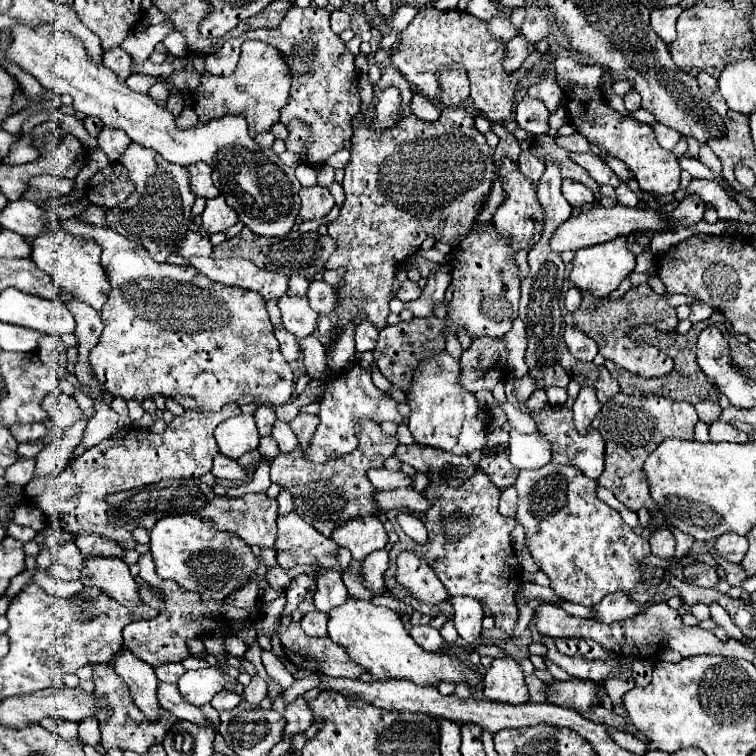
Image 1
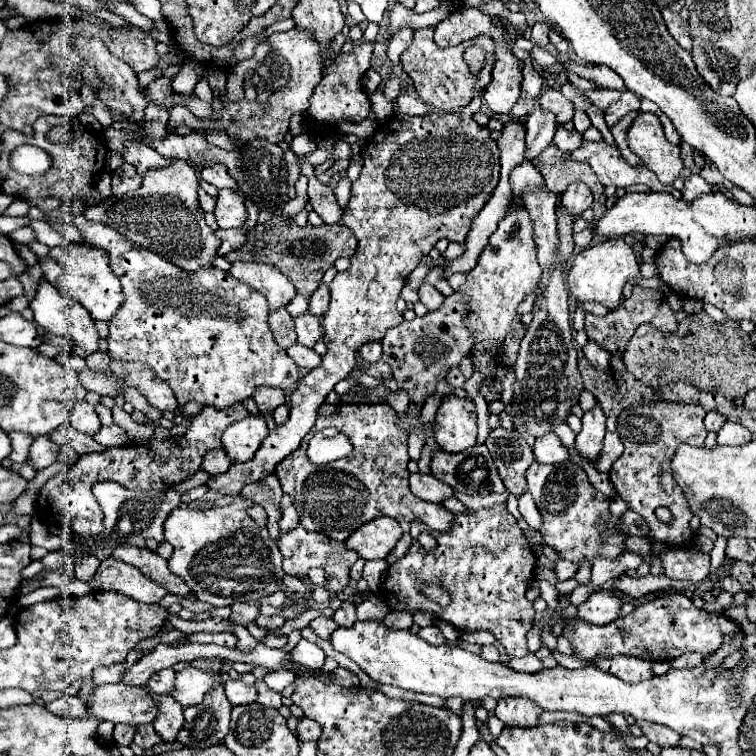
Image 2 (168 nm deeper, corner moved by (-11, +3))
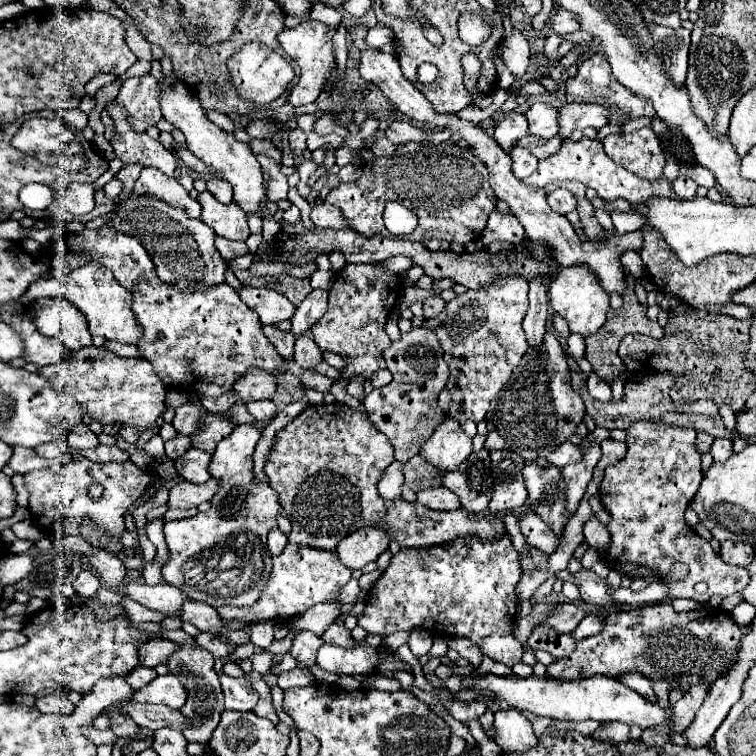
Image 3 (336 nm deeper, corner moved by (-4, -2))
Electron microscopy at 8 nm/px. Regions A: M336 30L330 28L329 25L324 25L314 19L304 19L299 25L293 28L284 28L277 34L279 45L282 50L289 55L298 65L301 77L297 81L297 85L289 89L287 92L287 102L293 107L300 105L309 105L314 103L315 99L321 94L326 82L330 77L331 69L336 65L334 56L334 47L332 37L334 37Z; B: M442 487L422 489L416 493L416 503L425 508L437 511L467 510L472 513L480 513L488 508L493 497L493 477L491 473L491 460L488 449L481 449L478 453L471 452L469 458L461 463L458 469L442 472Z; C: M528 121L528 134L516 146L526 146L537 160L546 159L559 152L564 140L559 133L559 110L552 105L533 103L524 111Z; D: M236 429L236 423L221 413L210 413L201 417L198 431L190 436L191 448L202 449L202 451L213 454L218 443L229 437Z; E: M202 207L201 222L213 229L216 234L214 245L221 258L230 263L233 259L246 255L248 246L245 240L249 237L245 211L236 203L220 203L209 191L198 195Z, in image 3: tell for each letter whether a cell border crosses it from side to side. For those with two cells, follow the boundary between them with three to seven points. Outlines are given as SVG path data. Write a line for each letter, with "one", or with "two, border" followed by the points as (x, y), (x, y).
A: one
B: two, border (442, 486), (444, 485), (458, 498), (462, 508)
C: two, border (528, 134), (537, 134), (545, 138), (557, 136)
D: one
E: two, border (216, 236), (220, 235), (225, 238), (244, 241)

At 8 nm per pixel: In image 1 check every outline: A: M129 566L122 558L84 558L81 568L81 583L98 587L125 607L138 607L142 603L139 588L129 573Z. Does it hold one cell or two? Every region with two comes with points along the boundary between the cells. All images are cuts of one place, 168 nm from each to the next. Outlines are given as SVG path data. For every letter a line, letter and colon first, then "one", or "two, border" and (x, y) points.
A: one

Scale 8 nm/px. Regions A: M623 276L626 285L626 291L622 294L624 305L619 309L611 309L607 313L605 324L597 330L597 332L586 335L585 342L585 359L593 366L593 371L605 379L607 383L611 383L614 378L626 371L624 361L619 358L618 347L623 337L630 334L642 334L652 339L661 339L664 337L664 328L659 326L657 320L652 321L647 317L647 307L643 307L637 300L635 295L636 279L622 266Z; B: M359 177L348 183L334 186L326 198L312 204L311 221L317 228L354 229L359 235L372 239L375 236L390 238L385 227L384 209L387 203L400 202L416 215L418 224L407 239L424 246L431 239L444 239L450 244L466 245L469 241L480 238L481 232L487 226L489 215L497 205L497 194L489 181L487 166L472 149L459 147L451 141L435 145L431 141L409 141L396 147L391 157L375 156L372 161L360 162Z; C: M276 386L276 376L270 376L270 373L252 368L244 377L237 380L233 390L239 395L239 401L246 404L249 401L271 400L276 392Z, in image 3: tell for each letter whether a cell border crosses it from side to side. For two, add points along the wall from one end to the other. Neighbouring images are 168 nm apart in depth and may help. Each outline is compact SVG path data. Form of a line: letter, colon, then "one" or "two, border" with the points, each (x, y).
A: one
B: two, border (323, 200), (333, 204), (340, 211), (346, 227)
C: one

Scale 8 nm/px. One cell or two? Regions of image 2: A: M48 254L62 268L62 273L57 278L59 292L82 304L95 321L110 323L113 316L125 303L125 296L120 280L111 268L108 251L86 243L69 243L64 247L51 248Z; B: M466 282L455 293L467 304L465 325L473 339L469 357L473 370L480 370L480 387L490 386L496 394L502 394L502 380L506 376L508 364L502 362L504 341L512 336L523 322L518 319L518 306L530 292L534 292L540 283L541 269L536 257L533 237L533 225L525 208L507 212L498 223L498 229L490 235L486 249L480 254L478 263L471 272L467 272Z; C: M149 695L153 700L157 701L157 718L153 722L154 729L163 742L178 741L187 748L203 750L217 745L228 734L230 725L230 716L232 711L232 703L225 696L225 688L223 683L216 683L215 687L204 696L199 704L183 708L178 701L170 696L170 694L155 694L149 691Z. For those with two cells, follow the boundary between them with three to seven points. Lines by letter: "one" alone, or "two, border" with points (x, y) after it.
A: one
B: one
C: two, border (183, 708), (184, 722), (176, 734), (177, 739)

